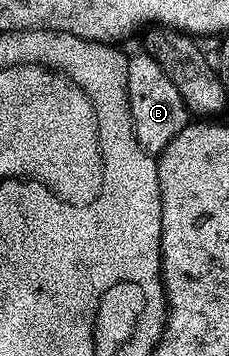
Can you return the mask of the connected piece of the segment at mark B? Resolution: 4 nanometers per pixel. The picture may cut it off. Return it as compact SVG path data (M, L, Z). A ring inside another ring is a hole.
M144 51L132 54L129 57L127 69L127 83L129 110L132 115L133 130L140 146L148 153L159 155L167 143L186 128L191 119L191 114L183 103L182 96L176 90L167 73L159 63Z

